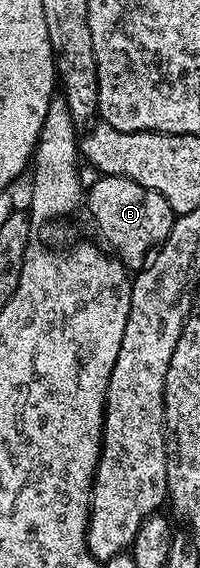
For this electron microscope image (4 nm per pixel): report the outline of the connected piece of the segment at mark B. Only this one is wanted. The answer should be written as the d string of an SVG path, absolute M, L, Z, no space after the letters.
M99 175L96 178L86 190L85 209L87 205L87 213L99 232L98 240L128 270L138 271L143 268L152 250L162 245L167 238L177 215L169 207L169 203L165 203L165 199L157 195L157 191L141 187L141 183L133 183L133 179L117 175Z

